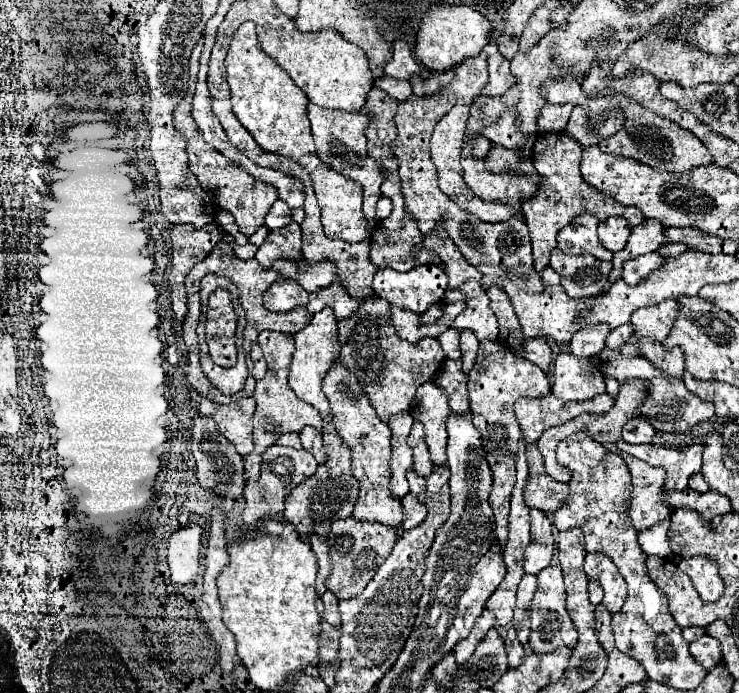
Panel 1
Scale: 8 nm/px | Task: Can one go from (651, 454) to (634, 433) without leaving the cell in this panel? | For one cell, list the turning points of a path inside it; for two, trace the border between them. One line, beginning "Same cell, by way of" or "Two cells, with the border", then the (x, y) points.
Two cells, with the border (622, 437), (622, 439), (625, 442), (634, 445), (645, 445), (653, 443)

